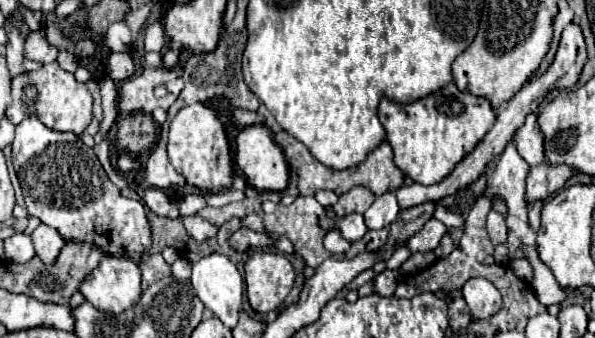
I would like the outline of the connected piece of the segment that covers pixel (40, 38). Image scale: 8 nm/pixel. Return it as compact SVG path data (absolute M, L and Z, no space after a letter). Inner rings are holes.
M33 31L33 33L27 37L25 49L23 49L25 59L37 61L37 63L41 63L41 65L53 63L55 57L57 57L57 53L59 53L59 51L47 43L43 31Z

